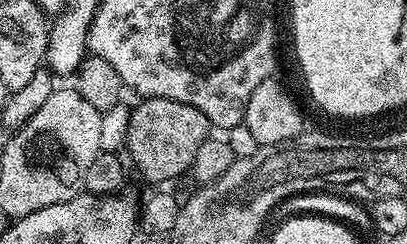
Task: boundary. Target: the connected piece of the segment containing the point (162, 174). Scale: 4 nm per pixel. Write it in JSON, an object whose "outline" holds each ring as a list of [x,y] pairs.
{"outline":[[[145,97],[133,104],[128,121],[128,137],[125,154],[130,154],[134,167],[150,183],[166,185],[169,179],[178,179],[189,172],[196,161],[196,152],[211,134],[208,117],[192,105],[184,105],[171,99],[148,99]]]}

